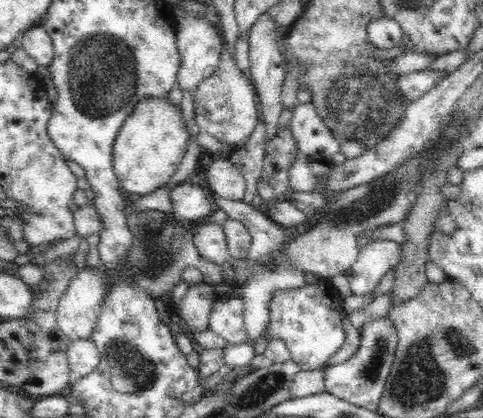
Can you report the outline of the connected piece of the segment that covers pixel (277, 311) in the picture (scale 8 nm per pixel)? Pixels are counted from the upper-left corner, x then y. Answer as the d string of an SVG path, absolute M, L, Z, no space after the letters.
M319 278L316 283L305 282L302 287L278 289L268 301L268 325L262 336L253 343L255 355L263 355L272 339L280 339L288 347L293 360L302 372L324 366L341 349L346 335L343 329L342 298L330 278Z

